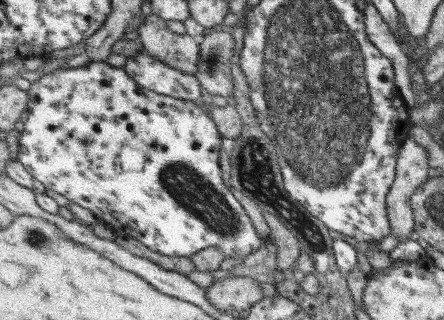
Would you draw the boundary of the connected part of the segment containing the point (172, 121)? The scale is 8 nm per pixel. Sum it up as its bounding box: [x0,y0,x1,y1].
[16,61,265,259]

